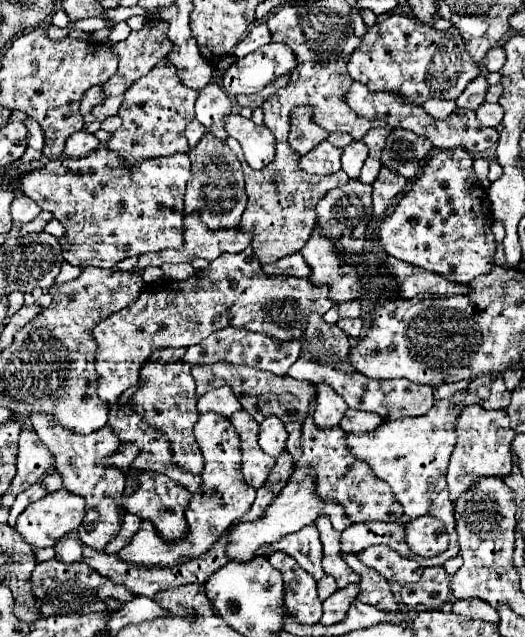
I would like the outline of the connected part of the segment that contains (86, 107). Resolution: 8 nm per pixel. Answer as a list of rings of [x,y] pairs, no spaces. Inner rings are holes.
[[[97,86],[97,88],[91,88],[87,94],[83,94],[83,100],[81,100],[79,112],[81,112],[83,120],[85,120],[85,126],[87,126],[89,122],[95,120],[95,118],[91,116],[91,108],[97,106],[97,104],[101,104],[101,100],[103,100],[103,94],[101,94],[101,88],[99,88],[99,86]]]

